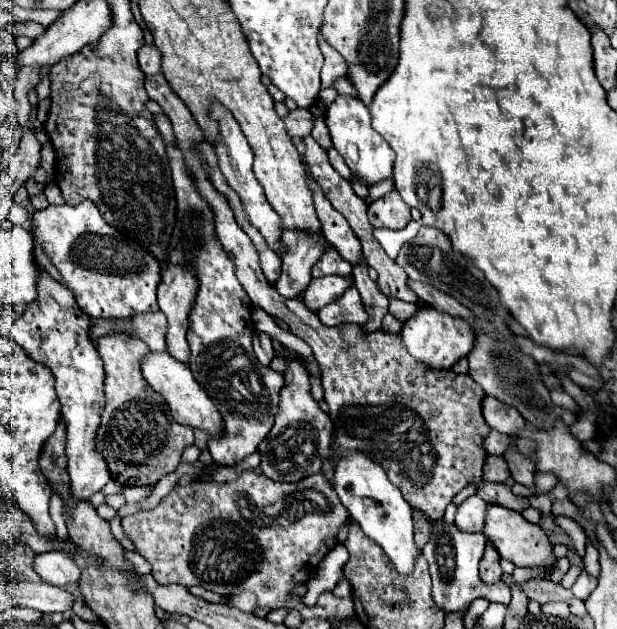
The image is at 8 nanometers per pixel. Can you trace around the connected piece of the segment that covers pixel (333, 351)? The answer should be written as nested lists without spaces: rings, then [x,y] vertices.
[[[161,73],[147,77],[145,89],[149,97],[161,105],[173,125],[177,147],[185,155],[193,185],[213,211],[217,239],[233,257],[237,267],[235,275],[245,287],[249,299],[253,305],[263,307],[269,315],[285,321],[291,333],[313,349],[321,367],[329,417],[337,433],[335,443],[341,449],[355,449],[373,457],[373,461],[381,463],[391,483],[399,487],[411,507],[421,509],[429,519],[443,517],[445,507],[465,485],[481,481],[481,467],[487,457],[483,439],[491,431],[481,413],[485,391],[469,375],[459,375],[453,369],[437,371],[413,359],[407,353],[401,335],[385,333],[381,329],[369,333],[351,323],[325,327],[303,301],[277,295],[275,287],[269,287],[259,267],[259,255],[253,243],[237,225],[229,201],[225,195],[215,191],[207,159],[195,149],[195,145],[205,141],[195,117],[173,93]]]

